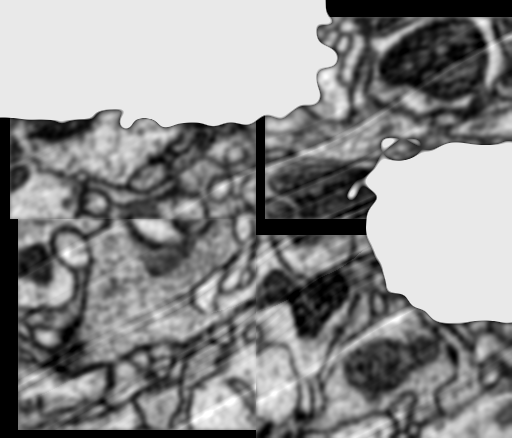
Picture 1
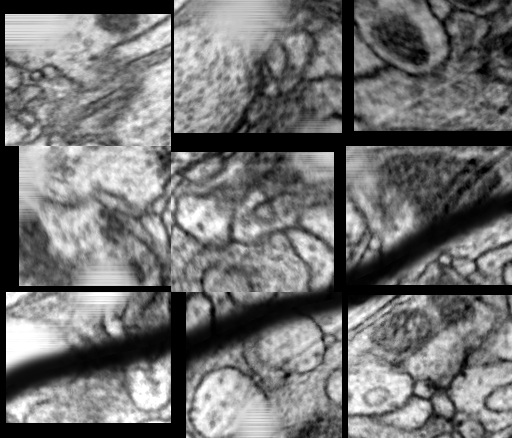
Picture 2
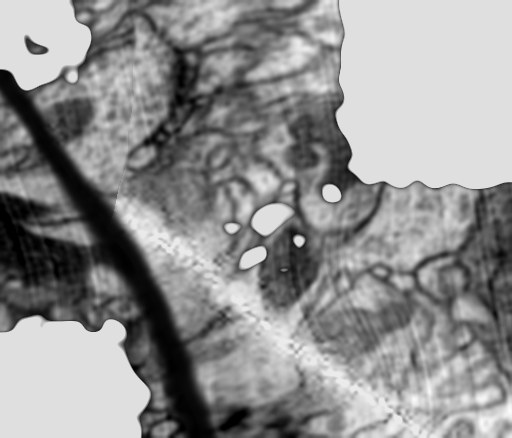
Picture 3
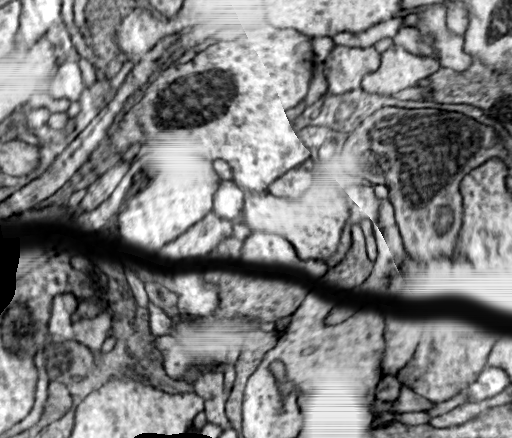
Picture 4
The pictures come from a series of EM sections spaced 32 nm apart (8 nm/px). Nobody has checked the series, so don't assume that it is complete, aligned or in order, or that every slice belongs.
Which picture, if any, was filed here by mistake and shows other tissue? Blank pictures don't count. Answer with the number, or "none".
none

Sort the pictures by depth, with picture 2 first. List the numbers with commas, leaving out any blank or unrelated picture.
2, 3, 1, 4

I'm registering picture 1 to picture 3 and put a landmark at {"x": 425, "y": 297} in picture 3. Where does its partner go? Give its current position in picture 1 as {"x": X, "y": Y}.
{"x": 451, "y": 330}

